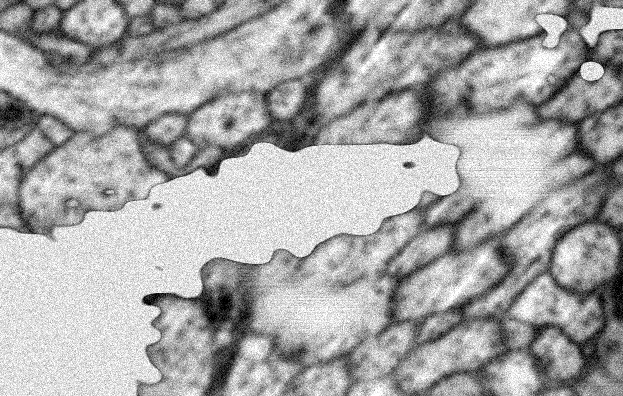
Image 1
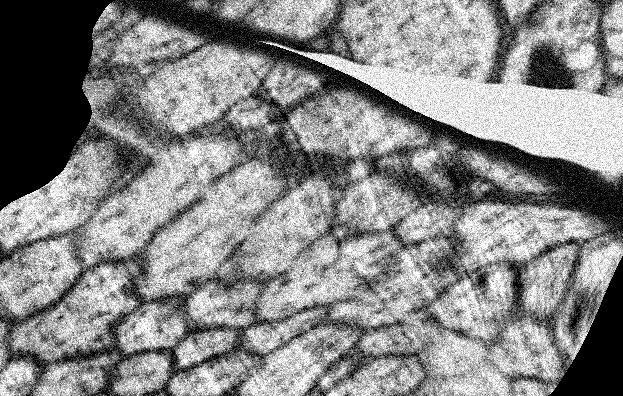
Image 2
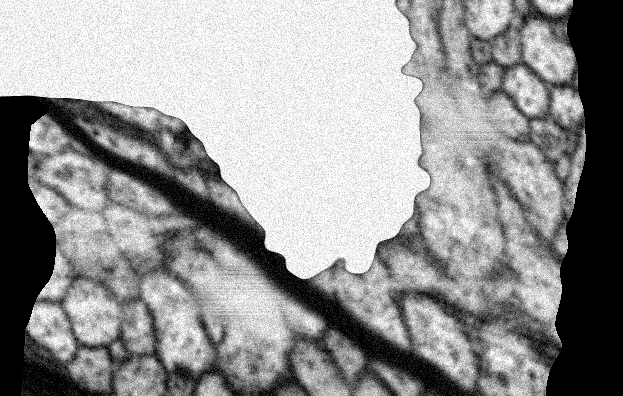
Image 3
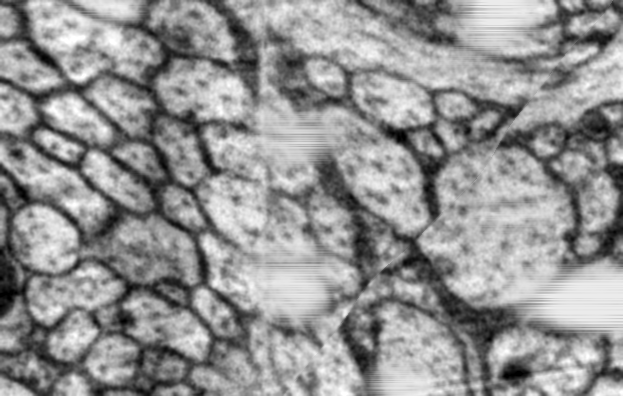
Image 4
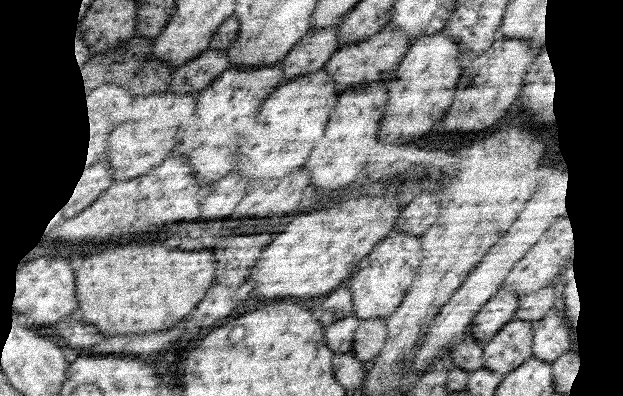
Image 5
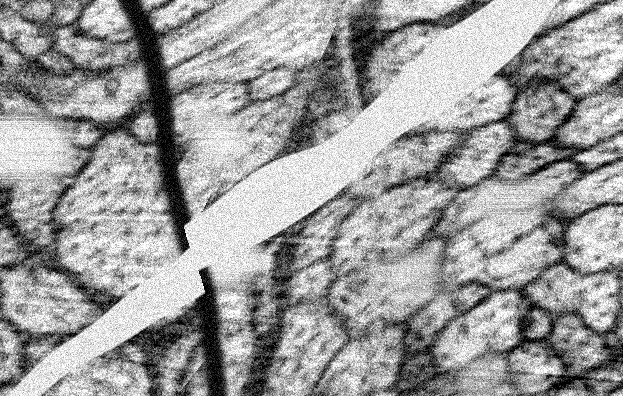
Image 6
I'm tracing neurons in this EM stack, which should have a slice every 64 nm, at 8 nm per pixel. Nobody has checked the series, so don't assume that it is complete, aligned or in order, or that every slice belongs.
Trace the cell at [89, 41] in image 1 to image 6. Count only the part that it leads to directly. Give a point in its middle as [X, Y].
[115, 18]

